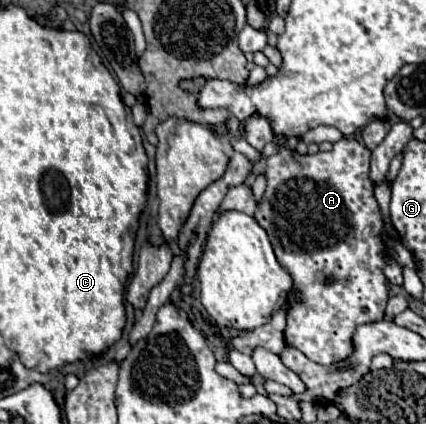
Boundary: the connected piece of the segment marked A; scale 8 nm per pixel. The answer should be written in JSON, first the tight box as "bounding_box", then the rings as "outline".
{"bounding_box":[255,137,391,365],"outline":[[[343,137],[329,153],[297,155],[295,151],[281,149],[267,159],[267,189],[255,211],[255,219],[267,231],[277,259],[291,273],[293,289],[303,293],[303,301],[293,305],[287,313],[285,341],[321,365],[349,357],[357,325],[383,319],[389,299],[383,269],[391,247],[387,245],[383,215],[373,195],[375,183],[369,177],[369,169],[371,151],[355,137]]]}

